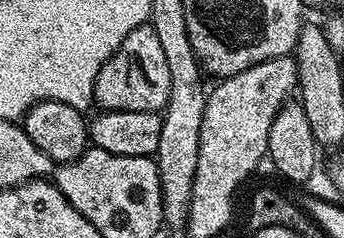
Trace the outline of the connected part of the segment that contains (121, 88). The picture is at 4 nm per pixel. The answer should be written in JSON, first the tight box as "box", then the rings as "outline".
{"box":[94,26,170,112],"outline":[[[144,26],[133,30],[125,38],[125,42],[121,42],[121,46],[114,54],[105,62],[105,66],[101,66],[101,70],[94,73],[95,80],[95,100],[103,110],[113,112],[159,112],[163,110],[167,104],[170,94],[170,76],[169,65],[165,60],[165,52],[161,50],[160,39],[151,26]]]}

